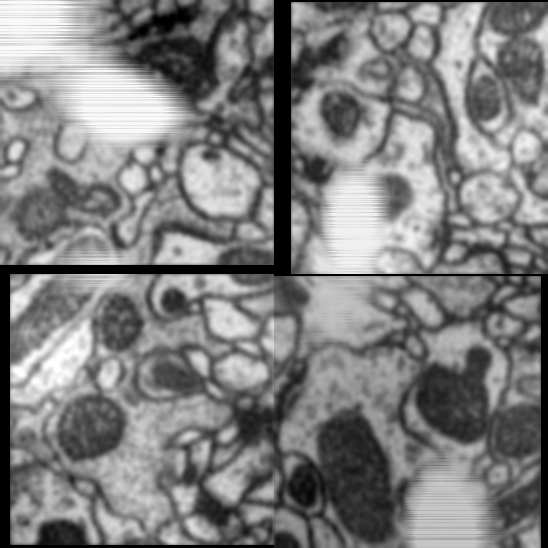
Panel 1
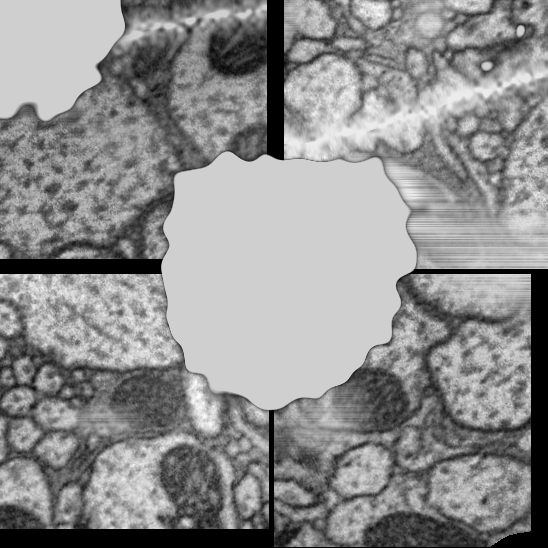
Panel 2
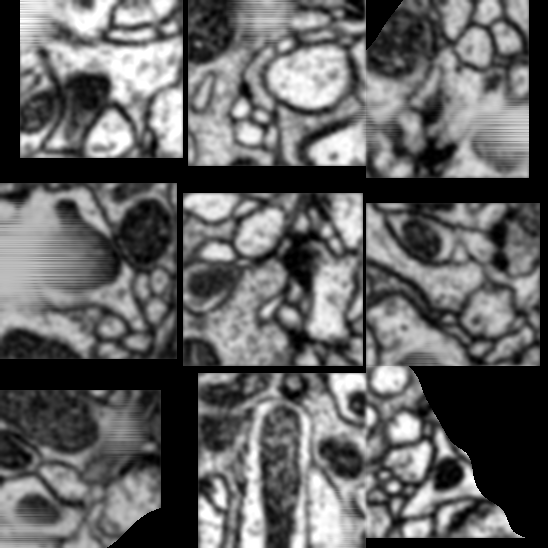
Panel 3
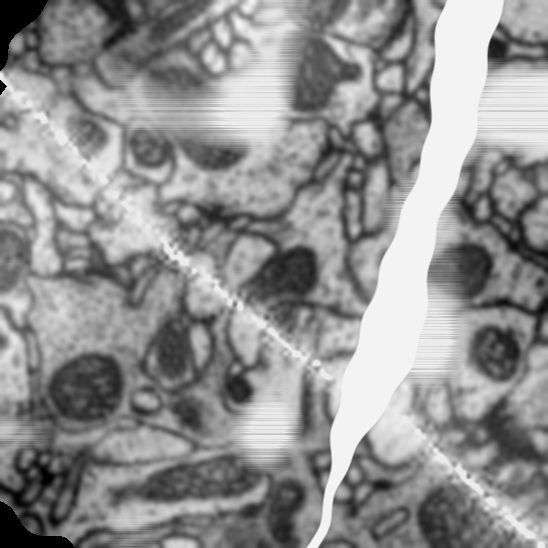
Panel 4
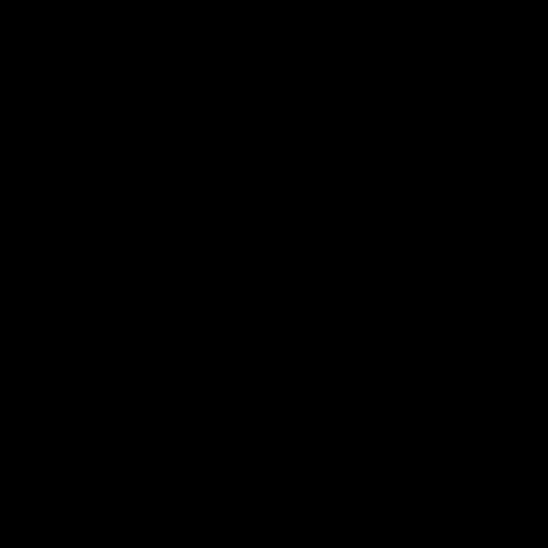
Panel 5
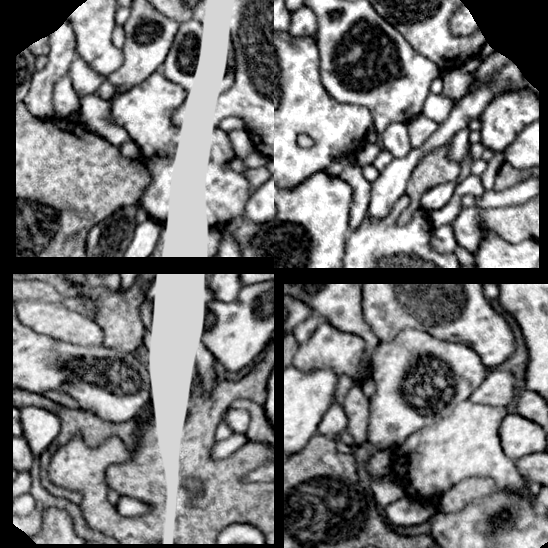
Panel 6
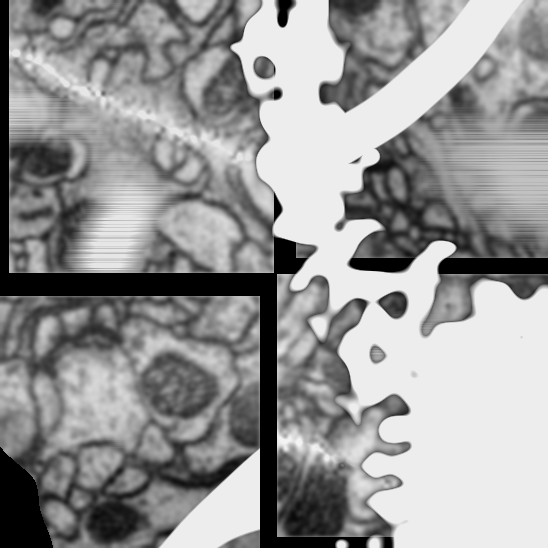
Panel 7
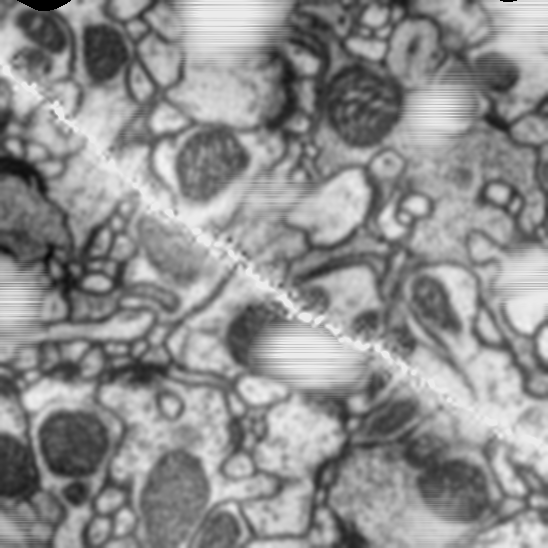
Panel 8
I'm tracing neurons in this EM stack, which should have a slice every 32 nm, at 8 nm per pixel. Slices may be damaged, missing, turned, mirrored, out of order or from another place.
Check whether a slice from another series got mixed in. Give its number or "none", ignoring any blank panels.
2

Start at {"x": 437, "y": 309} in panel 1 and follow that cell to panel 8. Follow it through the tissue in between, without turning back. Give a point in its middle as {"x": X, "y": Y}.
{"x": 92, "y": 366}

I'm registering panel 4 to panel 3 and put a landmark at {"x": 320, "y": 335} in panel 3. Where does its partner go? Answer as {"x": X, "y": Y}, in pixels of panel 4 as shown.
{"x": 101, "y": 250}

